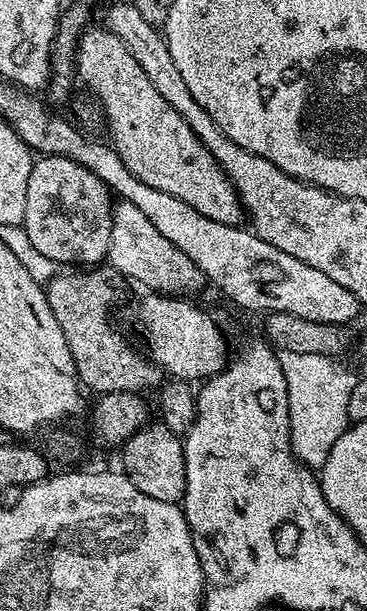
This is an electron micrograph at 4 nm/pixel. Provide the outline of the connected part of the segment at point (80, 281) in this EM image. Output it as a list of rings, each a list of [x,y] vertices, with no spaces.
[[[65,270],[44,285],[51,314],[55,314],[55,322],[59,322],[63,338],[67,338],[67,346],[75,358],[77,379],[93,394],[141,394],[146,391],[144,388],[156,389],[162,383],[163,373],[140,347],[132,348],[128,338],[113,325],[109,311],[113,308],[114,277],[108,271],[97,271],[101,270]]]

